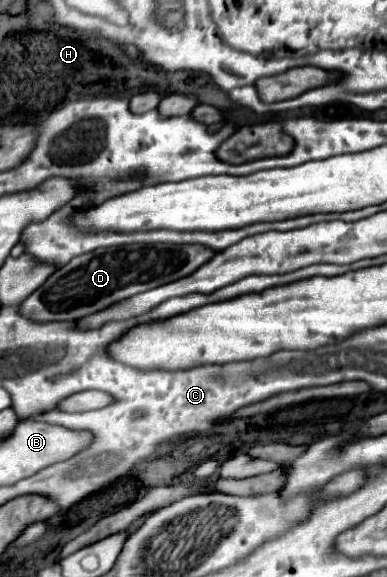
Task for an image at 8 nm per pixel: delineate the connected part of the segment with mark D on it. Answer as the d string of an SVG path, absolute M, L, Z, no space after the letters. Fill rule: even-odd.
M132 244L120 248L98 248L94 252L76 256L66 266L58 268L58 272L54 272L46 280L46 284L42 284L34 294L30 294L20 304L20 314L36 322L82 318L122 298L130 298L134 294L190 276L194 270L198 270L214 256L216 252L198 244L184 244L184 246Z

